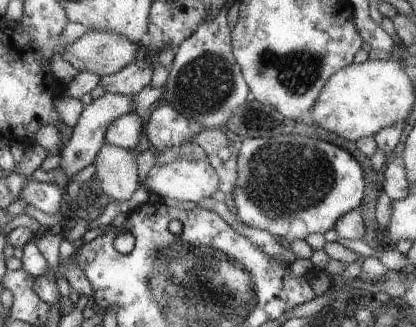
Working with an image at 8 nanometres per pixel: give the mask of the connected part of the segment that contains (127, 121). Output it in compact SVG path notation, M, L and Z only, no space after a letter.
M134 112L127 113L109 125L106 140L124 149L133 150L143 136L143 126L146 124L141 120L141 116Z

